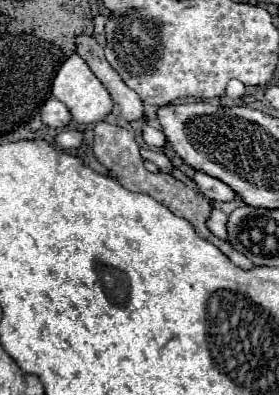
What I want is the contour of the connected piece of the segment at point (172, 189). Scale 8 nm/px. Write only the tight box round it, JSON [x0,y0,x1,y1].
[92,121,254,269]

